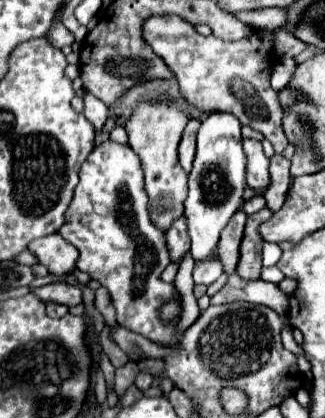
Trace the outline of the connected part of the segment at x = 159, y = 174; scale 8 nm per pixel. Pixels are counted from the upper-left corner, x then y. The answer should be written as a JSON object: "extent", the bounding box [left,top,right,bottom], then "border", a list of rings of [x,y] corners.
{"extent":[126,96,188,232],"border":[[[160,96],[158,102],[142,102],[136,106],[134,114],[126,122],[128,144],[140,156],[144,170],[144,188],[148,194],[148,212],[154,226],[162,232],[168,232],[170,226],[182,216],[184,200],[186,200],[186,172],[180,168],[176,160],[176,148],[182,136],[184,126],[188,124],[188,116],[168,98]]]}

